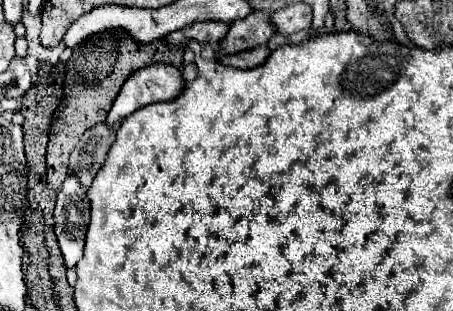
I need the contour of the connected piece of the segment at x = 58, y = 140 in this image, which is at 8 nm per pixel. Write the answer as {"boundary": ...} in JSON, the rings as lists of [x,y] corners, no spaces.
{"boundary":[[[113,30],[113,32],[101,32],[97,36],[87,38],[85,42],[77,44],[73,48],[73,54],[67,62],[65,72],[65,88],[63,88],[63,100],[53,116],[51,132],[49,132],[49,144],[47,144],[47,180],[51,188],[61,188],[65,176],[69,176],[69,156],[77,142],[81,140],[83,132],[93,128],[99,122],[105,122],[111,104],[115,102],[121,86],[125,80],[149,64],[183,64],[183,46],[165,44],[165,38],[159,38],[151,44],[137,44],[127,32]]]}

